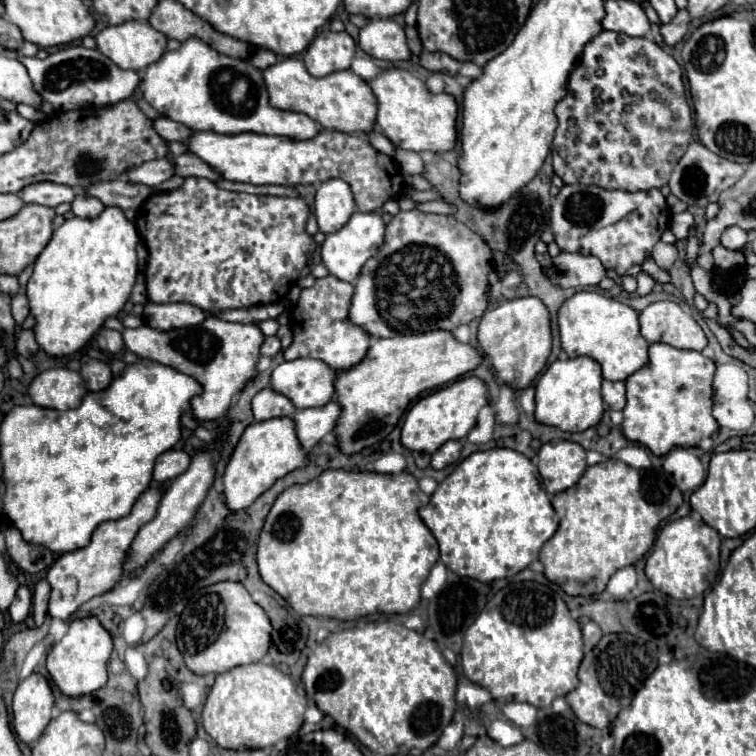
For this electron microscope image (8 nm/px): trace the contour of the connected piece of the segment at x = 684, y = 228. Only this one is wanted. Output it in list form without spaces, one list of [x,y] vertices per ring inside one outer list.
[[[689,211],[673,215],[673,219],[671,219],[671,231],[673,231],[673,235],[677,239],[687,239],[691,227],[693,227],[693,215]]]

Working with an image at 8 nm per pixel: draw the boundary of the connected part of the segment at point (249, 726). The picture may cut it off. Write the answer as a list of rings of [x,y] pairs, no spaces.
[[[251,663],[217,675],[203,707],[203,727],[223,749],[265,749],[291,737],[303,725],[307,701],[297,693],[289,675],[273,665]]]

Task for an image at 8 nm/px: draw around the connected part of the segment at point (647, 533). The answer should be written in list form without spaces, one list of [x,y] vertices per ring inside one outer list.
[[[607,459],[599,465],[587,467],[585,475],[579,479],[577,485],[553,497],[553,509],[557,511],[561,523],[557,533],[543,545],[539,559],[545,565],[545,577],[551,583],[557,583],[567,595],[581,595],[581,597],[593,597],[603,593],[609,577],[617,569],[625,565],[635,565],[641,557],[645,557],[655,541],[655,531],[661,521],[653,505],[649,505],[641,497],[639,471],[625,465],[619,459]]]

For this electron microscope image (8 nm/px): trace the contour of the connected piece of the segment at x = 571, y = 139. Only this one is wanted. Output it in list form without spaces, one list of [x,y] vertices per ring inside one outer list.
[[[601,31],[583,49],[577,69],[569,77],[567,95],[557,103],[559,121],[551,145],[553,169],[565,185],[597,185],[601,189],[649,191],[669,183],[671,171],[691,143],[693,123],[687,105],[681,67],[647,37],[629,37],[615,31]]]

